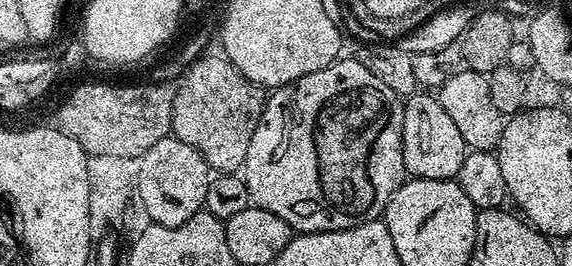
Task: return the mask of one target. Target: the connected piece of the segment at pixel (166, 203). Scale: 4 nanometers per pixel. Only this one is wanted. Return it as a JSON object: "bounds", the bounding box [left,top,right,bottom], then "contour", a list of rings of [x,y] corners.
{"bounds":[136,135,210,227],"contour":[[[171,135],[163,137],[150,147],[150,151],[142,154],[138,162],[136,196],[139,208],[151,224],[178,227],[204,209],[210,170],[206,159],[202,159],[190,143],[182,143]]]}

